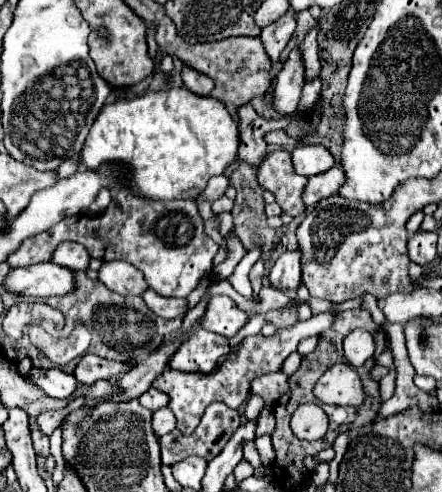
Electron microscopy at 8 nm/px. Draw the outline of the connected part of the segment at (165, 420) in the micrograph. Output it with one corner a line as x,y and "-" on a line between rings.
162,407
162,409
154,411
154,415
152,415
154,435
162,437
164,433
170,433
174,427
176,427
176,419
174,419
174,413
168,407

